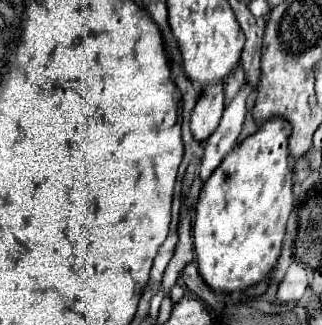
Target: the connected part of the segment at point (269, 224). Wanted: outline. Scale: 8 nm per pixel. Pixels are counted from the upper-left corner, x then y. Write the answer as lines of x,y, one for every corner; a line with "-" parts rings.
269,119
261,123
257,133
249,135
241,145
237,145
201,187
199,201
195,205
193,243
199,273
213,291
245,291
247,287
253,287
263,281
277,263
287,229
287,219
293,211
293,169
287,153
289,135
291,125
285,119

